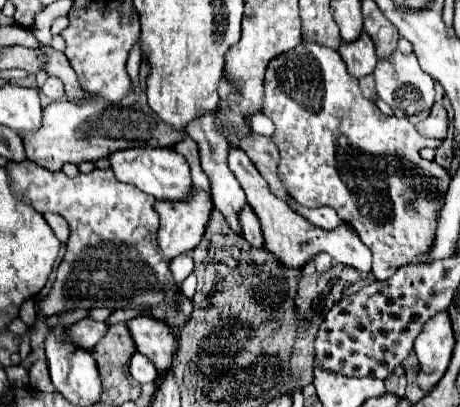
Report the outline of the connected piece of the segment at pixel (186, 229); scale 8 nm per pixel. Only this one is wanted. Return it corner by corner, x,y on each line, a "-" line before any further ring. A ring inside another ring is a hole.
192,190
192,198
188,202
154,202
154,210
158,212
160,216
160,226
158,226
158,232
156,232
156,242
158,242
158,250
160,254
172,262
176,256
180,254
186,254
190,250
196,248
196,244
202,240
202,234
204,234
204,228
208,224
208,218
210,218
210,208
212,208
212,202
210,202
210,196
206,192
200,192
200,190

